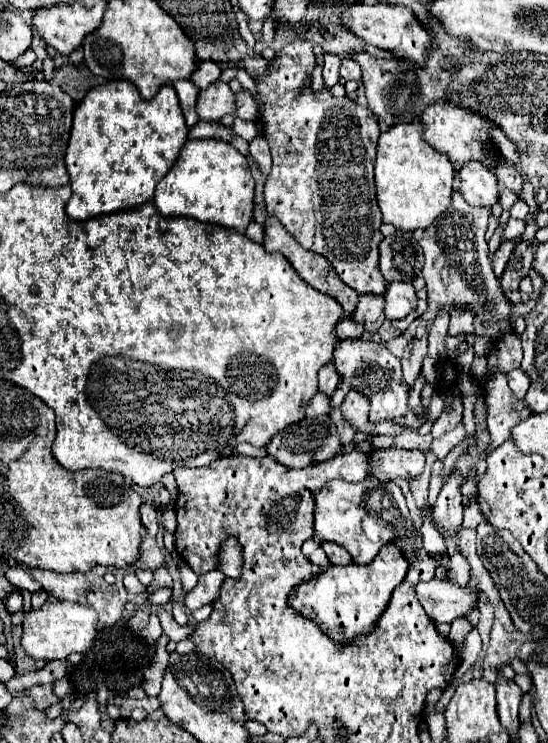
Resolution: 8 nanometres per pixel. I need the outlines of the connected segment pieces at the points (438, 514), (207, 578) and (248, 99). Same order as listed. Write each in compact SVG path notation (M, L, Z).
M452 469L434 503L434 519L448 535L454 535L454 531L462 525L462 483L464 477L458 473L458 469Z
M212 569L212 571L200 575L198 585L184 597L184 605L190 611L196 611L196 609L212 603L218 597L218 591L220 591L220 585L224 579L226 579L226 575L218 569Z
M242 89L236 93L236 115L246 119L246 121L254 121L256 119L256 101L252 97L252 93L248 89Z

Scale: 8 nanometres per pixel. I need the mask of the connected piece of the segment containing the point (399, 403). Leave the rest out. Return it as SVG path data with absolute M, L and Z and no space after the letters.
M344 339L338 343L334 351L334 367L338 369L338 375L342 381L348 381L352 389L358 389L358 393L366 395L370 401L370 421L394 421L406 427L420 429L426 423L426 415L414 415L408 407L408 385L402 377L400 359L394 357L384 345L372 341L372 339Z

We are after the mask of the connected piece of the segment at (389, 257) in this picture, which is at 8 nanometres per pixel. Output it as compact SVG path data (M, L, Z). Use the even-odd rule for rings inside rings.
M396 231L394 235L388 235L380 241L380 271L388 283L412 281L416 275L420 275L422 265L424 265L424 253L422 247L412 237L412 231Z

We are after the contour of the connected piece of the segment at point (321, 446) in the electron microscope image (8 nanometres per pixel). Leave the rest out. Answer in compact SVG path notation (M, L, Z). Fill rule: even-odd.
M320 415L316 419L302 419L290 427L286 427L282 433L278 433L266 447L266 453L270 457L276 457L278 463L286 465L288 469L304 469L312 463L326 461L334 457L340 451L340 441L336 435L336 425L330 421L328 415Z

